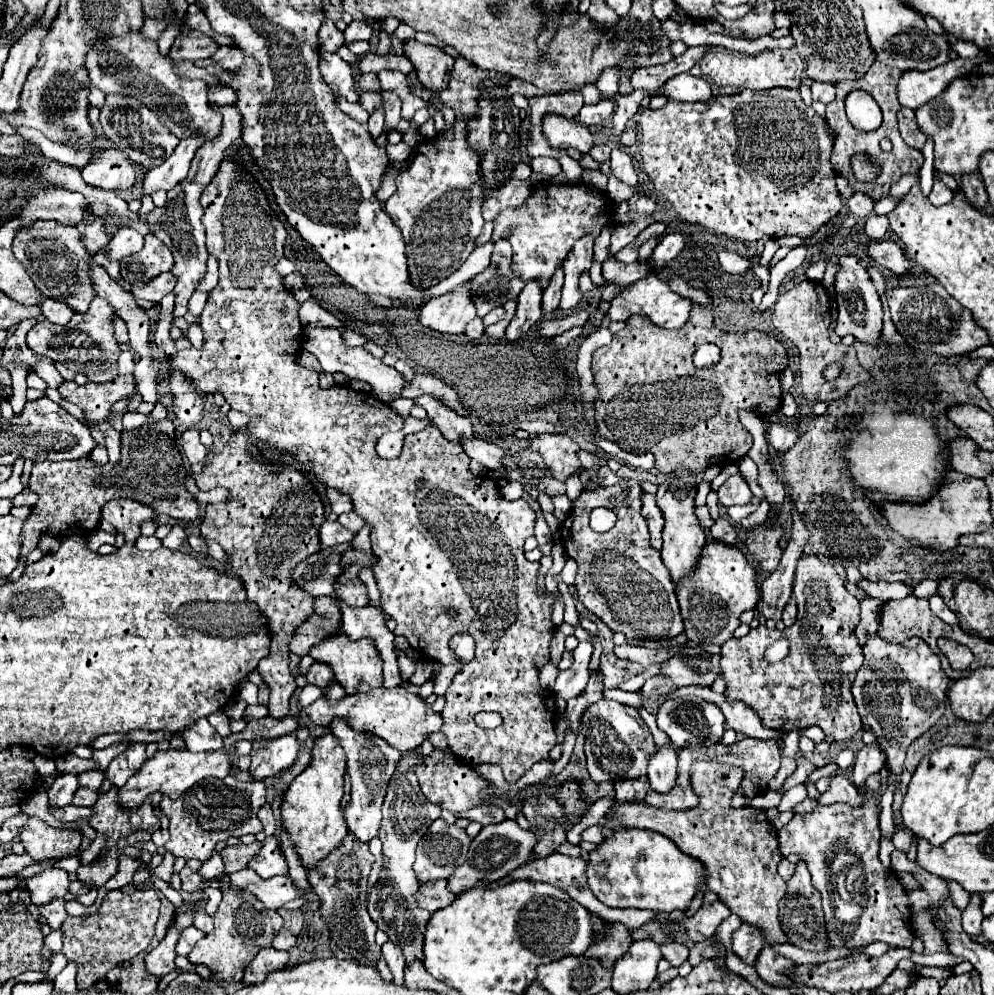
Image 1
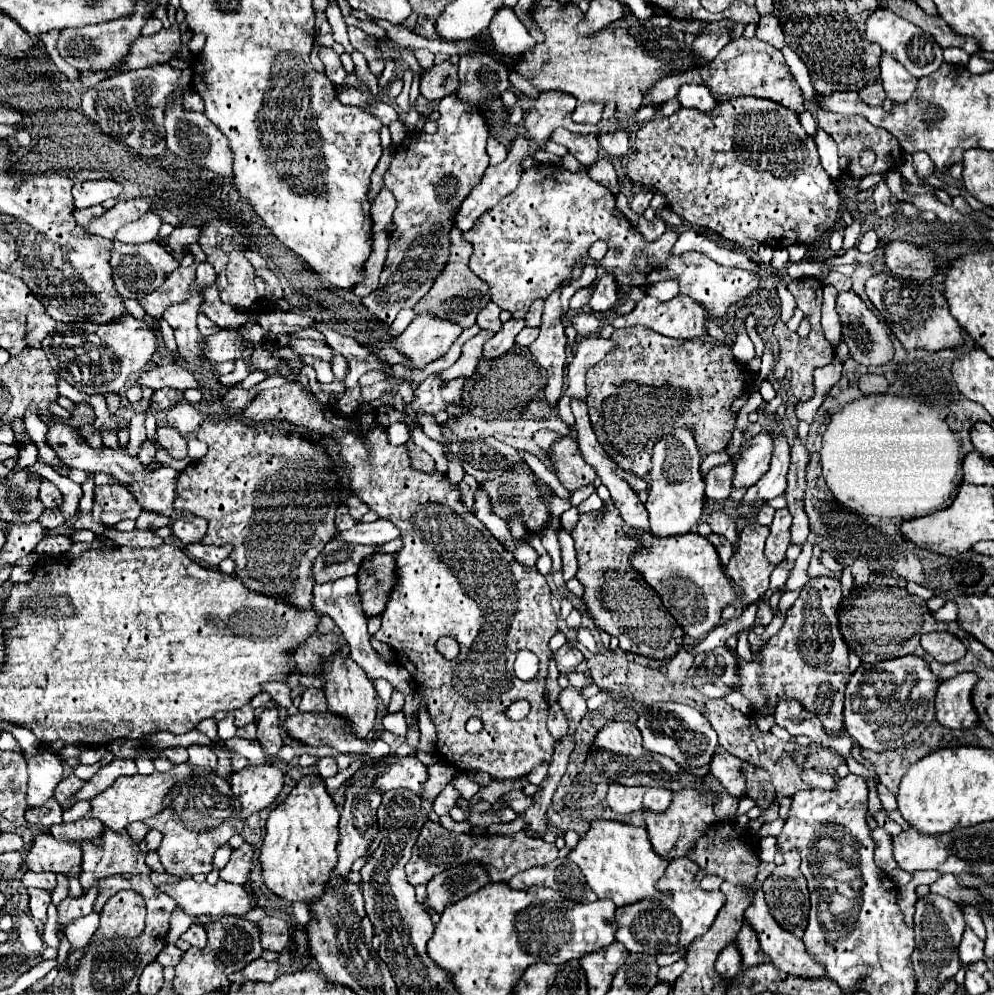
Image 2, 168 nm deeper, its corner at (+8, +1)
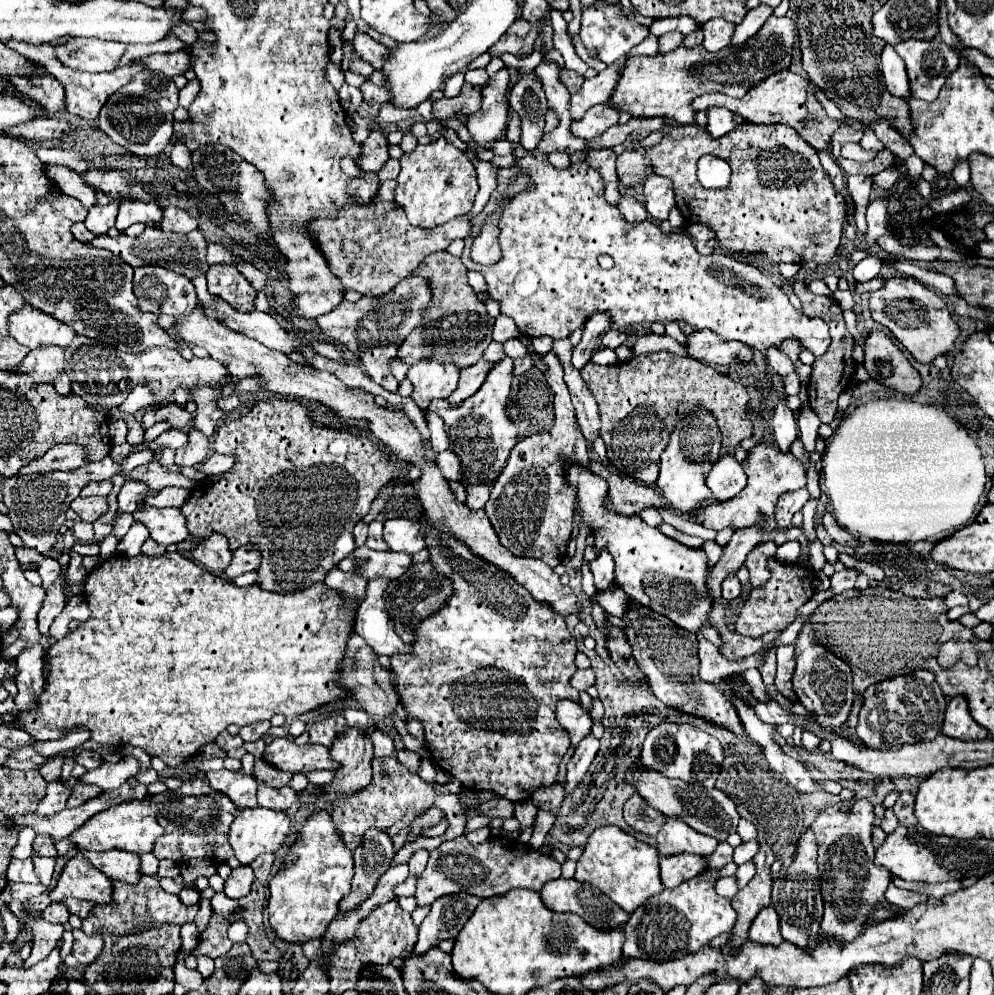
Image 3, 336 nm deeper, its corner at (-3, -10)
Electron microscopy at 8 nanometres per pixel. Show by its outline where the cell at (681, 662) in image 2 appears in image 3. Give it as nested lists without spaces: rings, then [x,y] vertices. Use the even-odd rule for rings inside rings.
[[[700,640],[700,670],[698,670],[698,678],[704,682],[712,682],[716,684],[716,680],[722,680],[728,674],[734,672],[742,672],[746,670],[746,662],[748,658],[742,660],[726,660],[724,656],[720,656],[720,650],[708,642],[708,640]]]

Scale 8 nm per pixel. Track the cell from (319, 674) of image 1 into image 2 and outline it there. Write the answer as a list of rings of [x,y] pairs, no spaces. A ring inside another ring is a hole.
[[[305,689],[299,711],[301,713],[325,713],[327,711],[325,693],[321,689]]]

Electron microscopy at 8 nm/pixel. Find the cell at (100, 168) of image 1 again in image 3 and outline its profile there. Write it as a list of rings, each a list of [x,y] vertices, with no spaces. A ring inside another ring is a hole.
[[[112,200],[106,206],[94,204],[92,208],[88,208],[88,216],[86,216],[84,224],[94,234],[106,234],[114,226],[114,222],[116,222],[116,214],[118,214],[116,200]]]

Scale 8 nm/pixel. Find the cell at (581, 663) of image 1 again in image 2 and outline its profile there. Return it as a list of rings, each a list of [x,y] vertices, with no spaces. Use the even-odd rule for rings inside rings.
[[[565,687],[563,693],[559,695],[559,705],[563,709],[563,713],[567,715],[569,721],[569,735],[573,737],[581,719],[587,715],[587,705],[585,699],[581,697],[581,689],[577,687]]]

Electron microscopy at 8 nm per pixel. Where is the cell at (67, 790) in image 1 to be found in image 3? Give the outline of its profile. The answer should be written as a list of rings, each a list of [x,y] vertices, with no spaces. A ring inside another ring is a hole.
[[[38,834],[34,838],[34,850],[38,850],[42,856],[56,856],[54,840],[48,834]]]

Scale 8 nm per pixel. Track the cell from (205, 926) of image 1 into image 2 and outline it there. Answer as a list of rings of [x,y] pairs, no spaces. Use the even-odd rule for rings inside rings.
[[[189,927],[183,935],[181,935],[183,941],[187,941],[191,947],[195,949],[203,949],[207,945],[207,933],[203,927]]]

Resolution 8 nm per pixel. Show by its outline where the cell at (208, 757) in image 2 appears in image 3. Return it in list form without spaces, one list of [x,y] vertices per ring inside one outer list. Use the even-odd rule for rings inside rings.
[[[210,770],[206,772],[206,780],[210,782],[212,788],[218,792],[224,792],[236,808],[254,808],[256,806],[256,788],[258,782],[252,780],[252,776],[240,772],[230,772],[230,770]]]

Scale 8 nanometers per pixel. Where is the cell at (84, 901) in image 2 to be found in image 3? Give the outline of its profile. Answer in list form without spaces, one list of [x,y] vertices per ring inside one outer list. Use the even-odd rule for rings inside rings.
[[[82,928],[72,930],[74,934],[74,946],[72,946],[72,956],[86,966],[90,960],[96,960],[96,956],[102,950],[102,936],[100,934],[86,934]]]

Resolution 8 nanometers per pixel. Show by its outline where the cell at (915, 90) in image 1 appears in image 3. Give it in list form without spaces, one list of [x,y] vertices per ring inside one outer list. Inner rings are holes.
[[[886,44],[884,52],[882,52],[882,76],[886,80],[888,90],[894,96],[900,96],[900,98],[910,96],[910,84],[908,84],[904,60],[896,54],[896,50],[890,44]]]

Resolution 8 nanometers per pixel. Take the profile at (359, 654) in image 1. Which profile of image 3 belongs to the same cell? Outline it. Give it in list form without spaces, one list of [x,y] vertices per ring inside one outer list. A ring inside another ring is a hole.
[[[346,728],[336,736],[330,756],[338,760],[342,768],[336,770],[334,780],[322,786],[322,790],[330,794],[352,794],[370,784],[374,744],[368,734],[372,732],[374,728]]]

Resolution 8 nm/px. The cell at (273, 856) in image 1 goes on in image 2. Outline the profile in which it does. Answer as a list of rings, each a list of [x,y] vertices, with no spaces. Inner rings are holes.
[[[243,843],[239,849],[233,851],[229,863],[225,865],[225,869],[221,869],[219,877],[227,883],[243,883],[249,879],[249,871],[251,871],[251,861],[253,859],[253,845]]]

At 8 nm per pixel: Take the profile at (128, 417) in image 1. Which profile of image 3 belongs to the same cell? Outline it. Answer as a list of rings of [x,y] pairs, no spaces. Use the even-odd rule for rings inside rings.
[[[144,504],[142,508],[136,508],[134,520],[142,522],[150,530],[150,538],[154,538],[162,546],[178,544],[188,538],[186,520],[180,508],[156,508]]]

